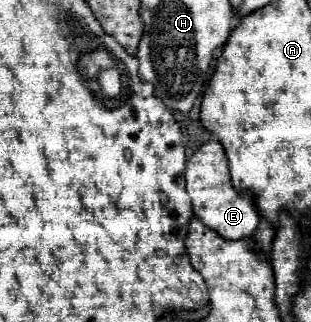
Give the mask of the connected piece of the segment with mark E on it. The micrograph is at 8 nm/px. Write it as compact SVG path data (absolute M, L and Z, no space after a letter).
M209 141L191 155L191 159L187 161L185 179L187 179L187 193L191 197L193 211L203 221L205 227L213 229L215 233L219 233L223 239L229 241L249 237L255 231L255 227L259 225L259 213L255 209L253 197L249 193L239 193L233 189L227 157L219 141Z

